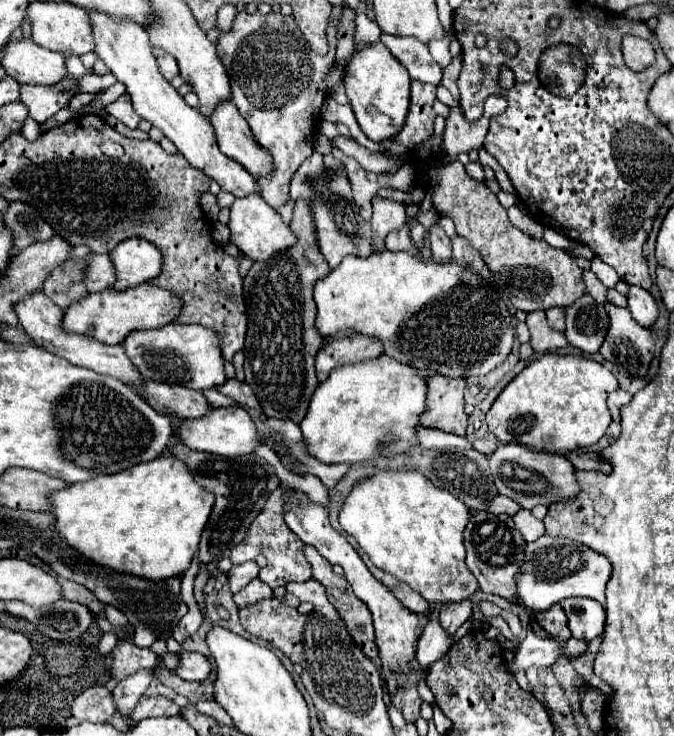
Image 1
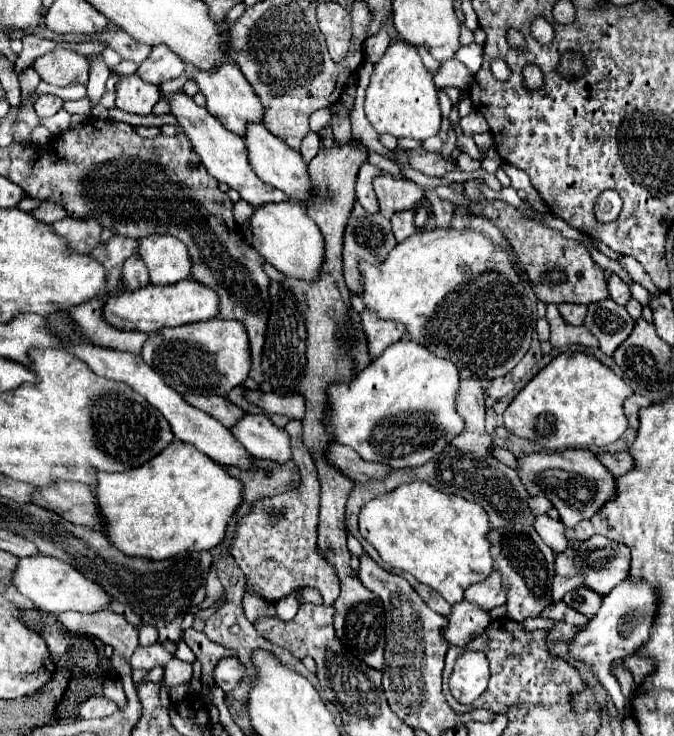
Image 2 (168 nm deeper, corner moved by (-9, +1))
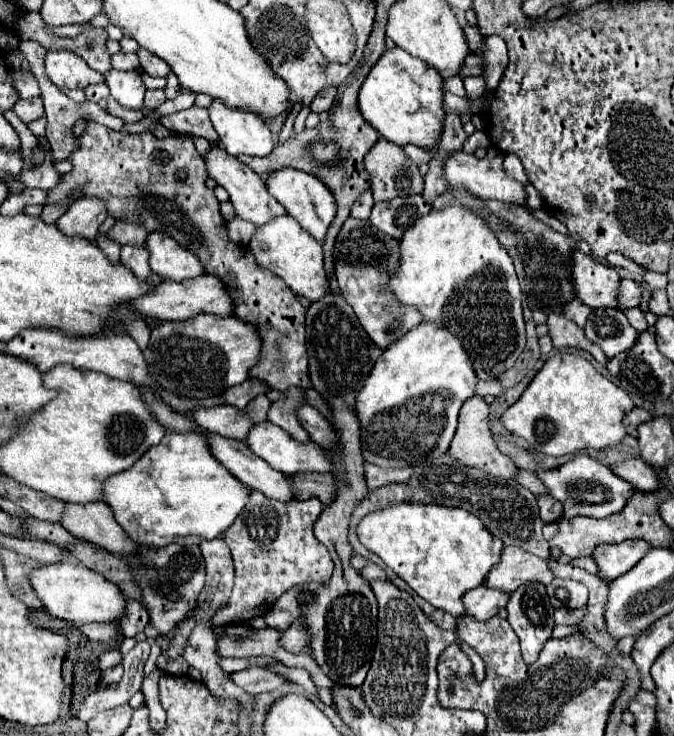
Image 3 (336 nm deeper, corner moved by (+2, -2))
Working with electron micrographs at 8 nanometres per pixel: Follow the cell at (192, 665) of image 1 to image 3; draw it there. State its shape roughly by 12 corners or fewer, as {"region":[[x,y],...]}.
{"region":[[268,667],[232,673],[248,693],[274,691],[288,679]]}

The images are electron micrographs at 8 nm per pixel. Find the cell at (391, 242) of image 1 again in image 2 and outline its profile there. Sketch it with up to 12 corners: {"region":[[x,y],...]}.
{"region":[[415,210],[391,218],[397,242],[417,232]]}

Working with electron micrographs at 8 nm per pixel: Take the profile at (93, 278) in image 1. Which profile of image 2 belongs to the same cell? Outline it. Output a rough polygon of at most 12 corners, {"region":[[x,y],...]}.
{"region":[[137,254],[125,260],[121,282],[125,290],[149,284],[147,268]]}

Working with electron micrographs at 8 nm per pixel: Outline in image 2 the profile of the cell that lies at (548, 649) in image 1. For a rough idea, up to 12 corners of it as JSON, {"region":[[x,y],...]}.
{"region":[[621,582],[569,642],[569,656],[609,692],[625,696],[611,662],[647,638],[655,592]]}

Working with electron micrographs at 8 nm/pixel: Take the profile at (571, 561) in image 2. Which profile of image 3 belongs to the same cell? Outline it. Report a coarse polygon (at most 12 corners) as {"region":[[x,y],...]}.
{"region":[[630,539],[600,545],[592,557],[600,579],[614,581],[630,571],[650,549]]}

